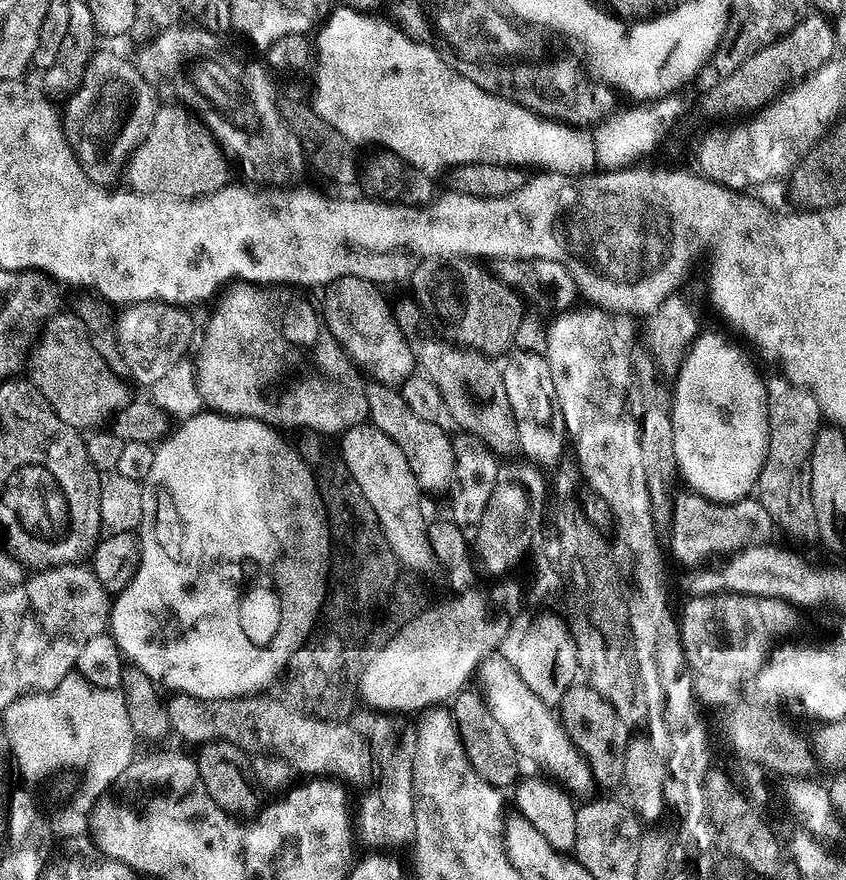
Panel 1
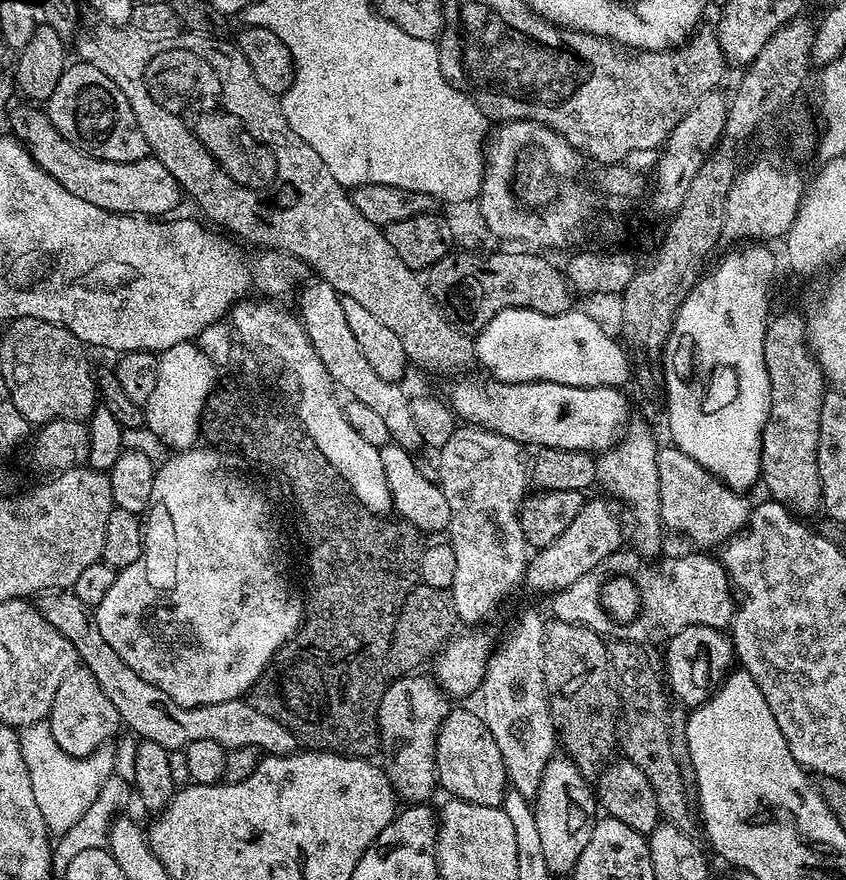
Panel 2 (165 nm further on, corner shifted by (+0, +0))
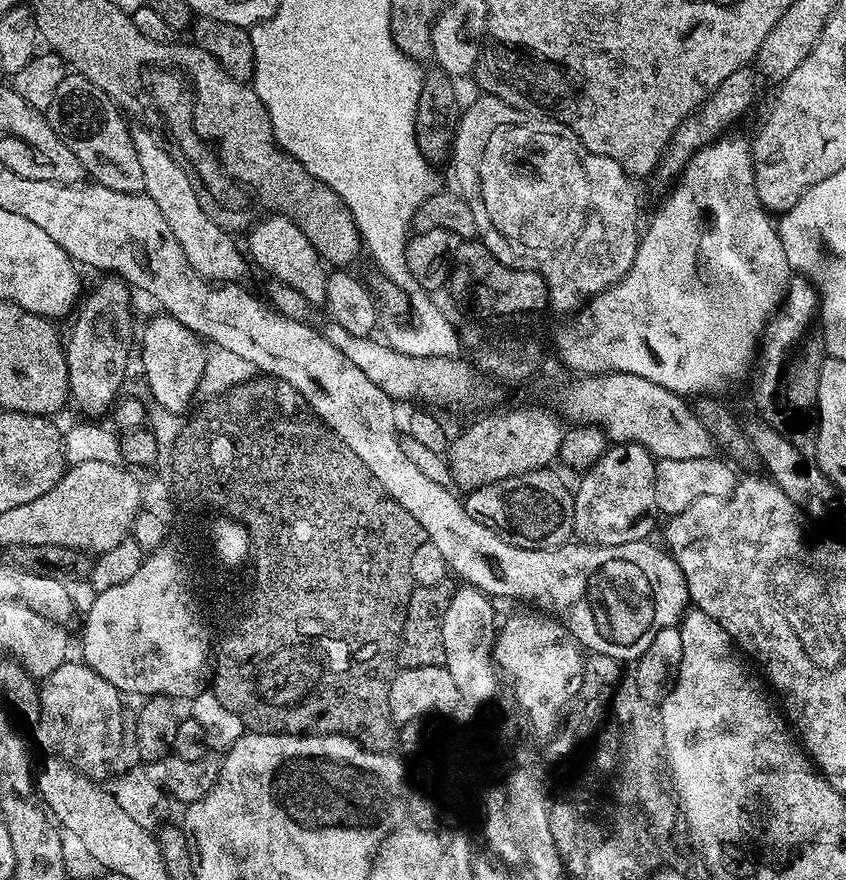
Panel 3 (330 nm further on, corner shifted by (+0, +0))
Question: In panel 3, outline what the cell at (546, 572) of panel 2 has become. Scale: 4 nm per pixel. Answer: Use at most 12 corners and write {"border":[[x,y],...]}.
{"border":[[612,444],[581,475],[572,527],[605,548],[648,540],[656,460]]}

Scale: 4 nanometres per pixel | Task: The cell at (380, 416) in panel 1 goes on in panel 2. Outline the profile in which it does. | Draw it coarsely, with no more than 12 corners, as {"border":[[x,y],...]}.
{"border":[[312,278],[300,321],[333,385],[421,447],[409,393],[366,362],[342,297]]}

